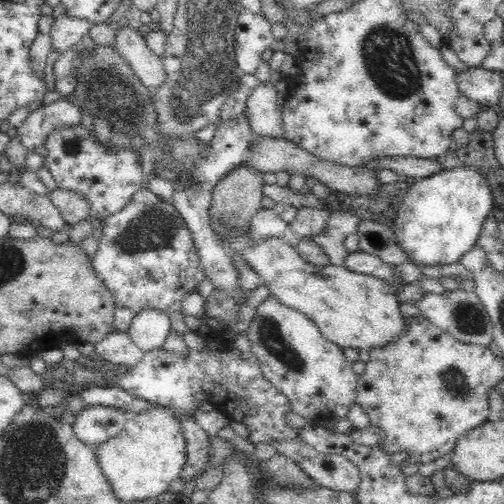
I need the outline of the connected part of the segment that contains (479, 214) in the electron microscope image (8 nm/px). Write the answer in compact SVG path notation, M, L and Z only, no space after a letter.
M463 163L442 169L425 179L416 180L409 186L394 218L394 239L398 241L398 247L402 247L416 263L434 266L459 262L459 258L475 246L485 218L493 213L493 204L494 195L490 183L480 169Z

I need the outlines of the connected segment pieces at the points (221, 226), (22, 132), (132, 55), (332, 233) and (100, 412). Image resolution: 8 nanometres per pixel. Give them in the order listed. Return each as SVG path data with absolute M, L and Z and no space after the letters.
M242 163L234 170L230 169L214 185L211 194L211 204L208 208L208 219L216 237L225 243L225 236L234 231L246 231L250 226L252 216L262 208L262 186L264 186L263 172L260 172L246 163Z
M68 99L56 100L52 104L44 104L38 110L31 112L16 128L16 136L21 140L28 152L44 157L46 147L44 142L48 134L56 126L72 126L81 124L80 108Z
M128 24L115 32L113 44L118 54L126 59L140 83L149 89L156 89L164 84L164 65L162 56L157 56L148 48L144 36L140 31L134 31Z
M335 210L329 213L325 231L322 234L312 234L308 239L322 247L328 255L329 263L342 266L348 250L345 249L344 241L348 234L356 233L360 217L350 210Z
M84 406L75 416L72 429L82 443L97 448L110 438L118 436L129 417L128 412L111 406Z

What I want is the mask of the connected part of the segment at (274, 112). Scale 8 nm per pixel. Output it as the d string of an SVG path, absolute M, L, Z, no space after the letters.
M271 81L251 89L245 116L254 136L284 137L282 113L276 104L278 94Z

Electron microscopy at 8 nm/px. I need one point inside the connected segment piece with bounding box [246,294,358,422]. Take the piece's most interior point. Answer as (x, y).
(319, 382)

